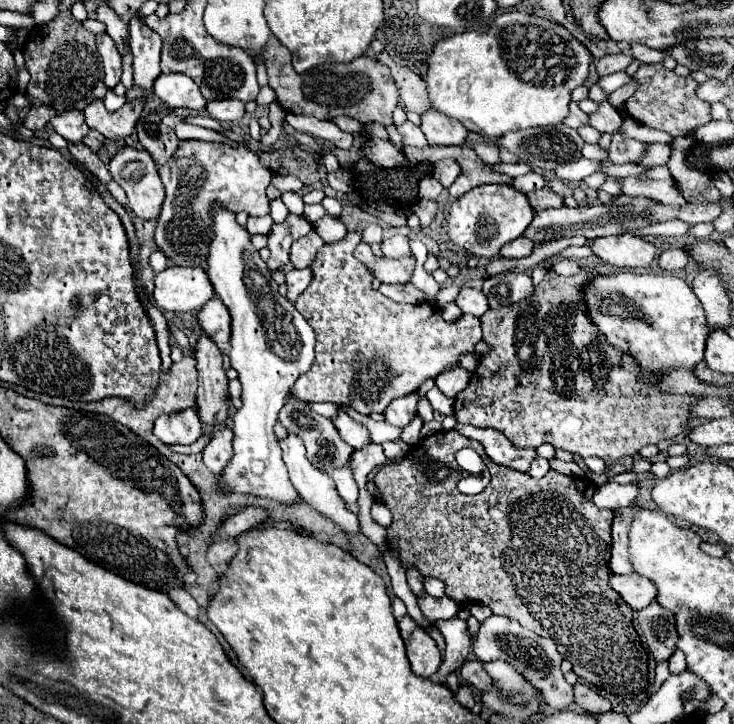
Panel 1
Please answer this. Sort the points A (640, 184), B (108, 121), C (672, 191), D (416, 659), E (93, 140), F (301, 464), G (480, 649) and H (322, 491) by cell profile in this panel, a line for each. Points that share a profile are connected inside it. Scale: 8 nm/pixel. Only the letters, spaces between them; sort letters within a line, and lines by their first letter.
A C
B
D
E
F H
G

